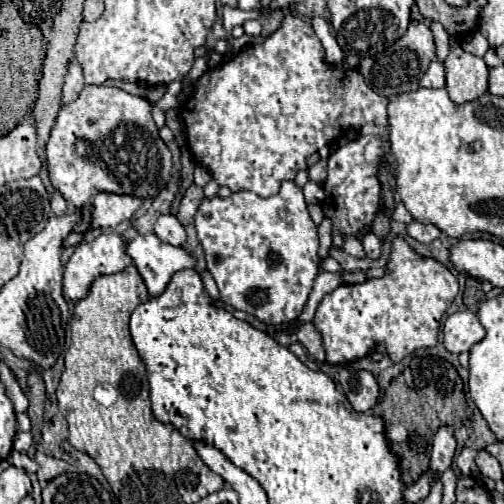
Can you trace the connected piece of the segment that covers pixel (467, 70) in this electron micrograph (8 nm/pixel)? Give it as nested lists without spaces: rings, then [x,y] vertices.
[[[455,47],[443,61],[447,93],[453,103],[467,103],[487,91],[487,65],[483,59]]]

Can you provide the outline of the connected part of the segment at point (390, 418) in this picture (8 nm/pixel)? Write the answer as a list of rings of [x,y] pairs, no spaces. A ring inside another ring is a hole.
[[[413,357],[411,365],[391,381],[385,397],[375,405],[373,415],[379,415],[385,421],[387,431],[399,431],[397,435],[389,437],[389,447],[399,459],[401,481],[411,485],[429,469],[431,439],[435,431],[443,425],[459,425],[470,420],[473,411],[466,402],[463,381],[451,363],[435,357]]]

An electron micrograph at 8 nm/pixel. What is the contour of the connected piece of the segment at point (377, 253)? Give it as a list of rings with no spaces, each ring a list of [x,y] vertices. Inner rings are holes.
[[[367,233],[363,235],[363,247],[365,247],[365,253],[369,259],[379,259],[381,257],[381,241],[373,235],[373,233]]]

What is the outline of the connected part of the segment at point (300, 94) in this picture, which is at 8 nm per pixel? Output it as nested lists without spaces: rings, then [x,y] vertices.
[[[287,13],[281,27],[263,43],[253,43],[233,59],[205,71],[197,81],[193,97],[183,105],[181,115],[193,157],[209,169],[219,185],[227,185],[231,191],[245,189],[259,197],[271,197],[279,193],[281,181],[295,179],[295,173],[307,167],[305,159],[309,155],[329,145],[343,131],[359,131],[371,123],[387,127],[387,103],[389,99],[371,91],[363,75],[345,59],[341,63],[329,63],[313,27]]]

